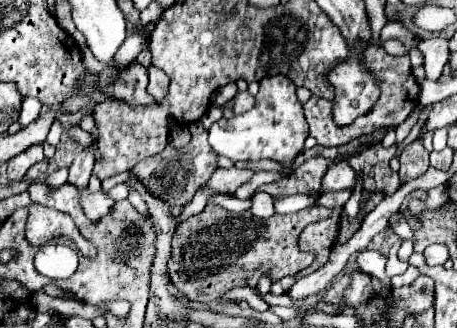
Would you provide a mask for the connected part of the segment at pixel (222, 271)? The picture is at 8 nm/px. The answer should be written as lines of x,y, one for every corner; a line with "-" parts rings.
205,207
203,213
181,223
171,241
171,259
167,263
171,283
189,299
203,303
215,301
221,293
233,287
257,287
261,275
279,281
309,267
315,255
303,253
297,247
299,233
305,225
329,217
329,209
307,207
291,215
273,215
269,219
257,217
227,217
221,207

